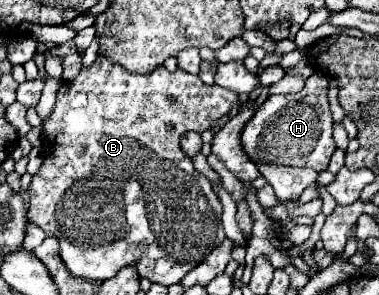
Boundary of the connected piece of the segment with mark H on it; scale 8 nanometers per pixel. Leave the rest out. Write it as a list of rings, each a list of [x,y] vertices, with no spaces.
[[[315,72],[307,78],[305,86],[297,94],[269,96],[255,116],[245,124],[241,132],[243,152],[257,164],[275,166],[305,166],[317,172],[327,170],[329,158],[335,150],[333,120],[327,102],[327,76]]]

